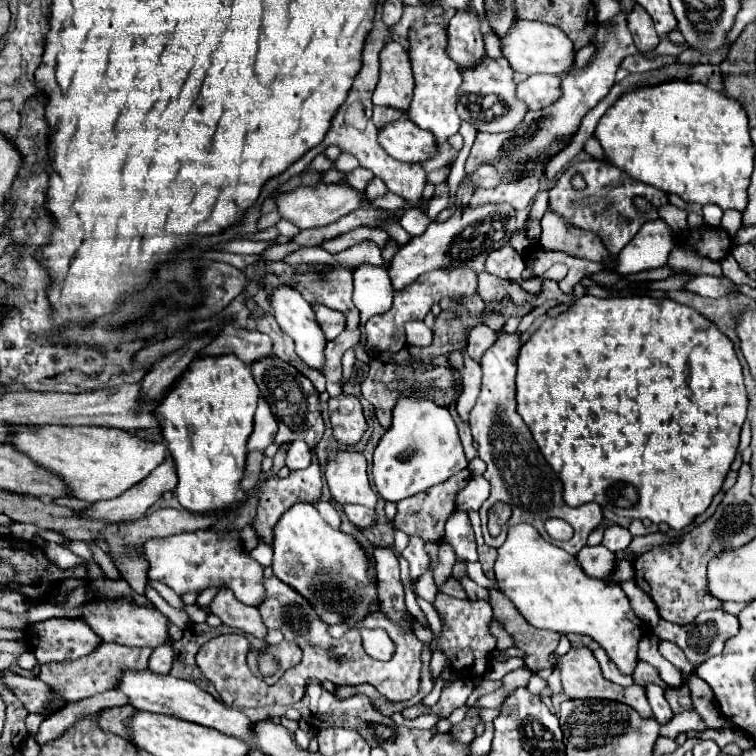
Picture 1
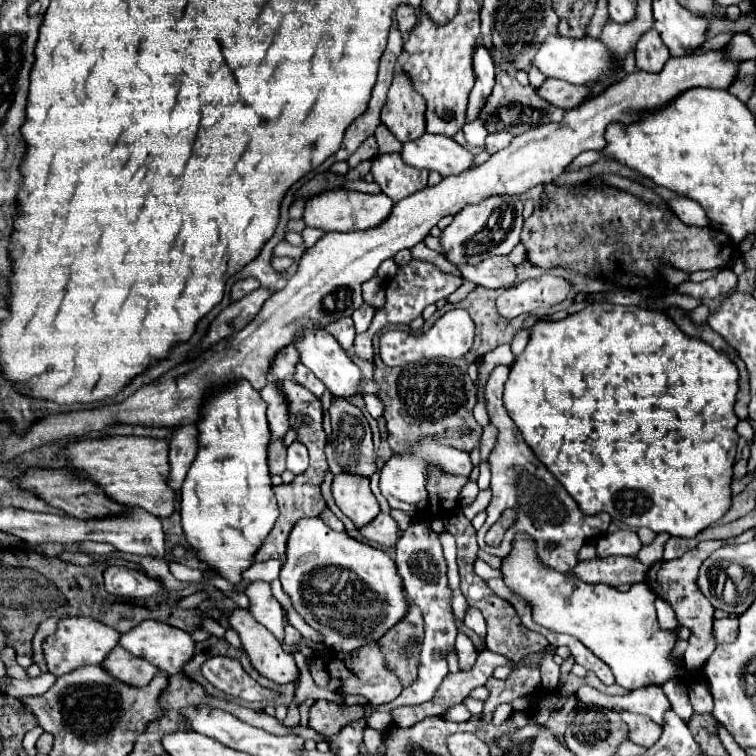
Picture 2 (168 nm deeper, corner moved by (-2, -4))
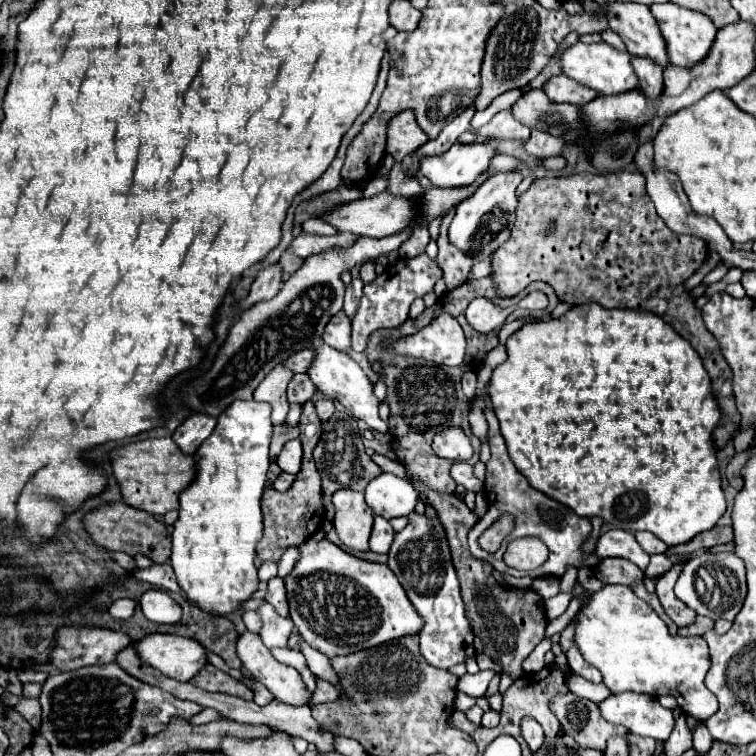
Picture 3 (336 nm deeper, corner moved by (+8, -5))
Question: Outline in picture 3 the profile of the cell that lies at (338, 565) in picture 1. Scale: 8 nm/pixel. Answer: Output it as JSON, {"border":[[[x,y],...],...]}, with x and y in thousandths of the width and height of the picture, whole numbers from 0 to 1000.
{"border":[[[409,710],[398,721],[393,721],[393,726],[398,737],[390,745],[388,755],[374,769],[377,769],[380,795],[382,795],[382,816],[388,819],[396,840],[414,858],[430,864],[438,872],[446,866],[472,864],[472,861],[496,856],[501,851],[557,835],[557,816],[552,813],[544,795],[538,792],[522,758],[512,747],[467,737],[464,731],[454,729],[448,721],[433,716],[430,710],[422,716]]]}

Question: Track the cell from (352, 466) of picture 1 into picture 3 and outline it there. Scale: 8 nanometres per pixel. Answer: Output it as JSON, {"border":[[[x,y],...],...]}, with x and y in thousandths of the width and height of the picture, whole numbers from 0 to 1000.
{"border":[[[448,647],[438,660],[443,671],[440,697],[446,700],[451,718],[470,729],[485,729],[493,679],[483,665],[480,652],[467,647]]]}

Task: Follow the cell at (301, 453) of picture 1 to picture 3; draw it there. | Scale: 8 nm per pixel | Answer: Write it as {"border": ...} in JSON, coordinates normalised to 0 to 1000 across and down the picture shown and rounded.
{"border":[[[385,581],[374,589],[372,602],[366,604],[366,615],[372,618],[372,623],[388,626],[388,628],[398,620],[398,583],[396,581]]]}

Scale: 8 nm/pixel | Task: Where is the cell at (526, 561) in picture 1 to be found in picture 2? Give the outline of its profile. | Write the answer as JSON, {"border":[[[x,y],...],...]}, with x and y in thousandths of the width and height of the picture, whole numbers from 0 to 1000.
{"border":[[[692,706],[684,709],[684,714],[679,720],[679,730],[676,730],[676,735],[671,735],[665,741],[663,754],[668,759],[671,775],[705,799],[705,817],[708,817],[710,825],[716,825],[721,831],[729,831],[734,836],[747,836],[747,839],[755,839],[755,841],[766,844],[790,870],[795,870],[808,884],[808,889],[813,894],[813,902],[819,907],[829,910],[829,913],[843,913],[843,910],[861,907],[861,905],[874,907],[882,899],[896,899],[896,897],[906,899],[906,902],[914,902],[914,899],[933,902],[930,881],[919,884],[919,886],[909,886],[903,873],[893,873],[888,868],[888,862],[893,857],[893,849],[896,849],[896,831],[890,836],[880,836],[877,831],[872,831],[869,812],[866,812],[866,799],[864,799],[869,788],[866,788],[866,783],[861,783],[858,772],[853,772],[853,770],[837,772],[829,783],[821,783],[821,780],[800,775],[800,772],[787,772],[784,775],[784,772],[766,770],[763,765],[758,765],[753,759],[724,754],[710,741],[708,720]]]}

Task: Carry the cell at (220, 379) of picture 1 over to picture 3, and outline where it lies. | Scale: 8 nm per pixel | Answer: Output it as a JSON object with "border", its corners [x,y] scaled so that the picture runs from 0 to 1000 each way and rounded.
{"border":[[[308,530],[308,536],[303,536],[298,541],[298,546],[292,546],[287,552],[287,562],[284,570],[266,586],[266,591],[261,594],[261,626],[258,634],[250,639],[247,647],[239,649],[237,655],[237,687],[229,694],[229,729],[226,729],[226,747],[231,753],[234,769],[239,774],[239,779],[247,784],[247,792],[258,795],[266,806],[276,808],[276,811],[306,811],[311,806],[316,806],[316,800],[332,790],[332,784],[340,779],[340,750],[337,750],[337,724],[348,710],[348,676],[345,676],[345,655],[348,655],[348,644],[353,636],[353,620],[356,620],[356,583],[358,583],[358,541],[356,533],[340,533],[340,530]]]}

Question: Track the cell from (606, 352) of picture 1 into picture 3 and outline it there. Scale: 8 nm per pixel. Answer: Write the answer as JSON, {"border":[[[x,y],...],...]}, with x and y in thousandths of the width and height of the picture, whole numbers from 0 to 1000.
{"border":[[[774,401],[758,406],[739,422],[692,430],[671,448],[671,467],[673,467],[671,478],[655,485],[649,496],[649,530],[673,594],[673,604],[708,647],[724,652],[737,663],[745,663],[745,668],[755,671],[769,684],[792,681],[808,694],[827,700],[832,705],[861,702],[885,724],[909,718],[922,705],[946,697],[951,684],[959,679],[959,655],[954,647],[948,594],[943,583],[943,570],[951,560],[954,546],[948,525],[943,522],[940,515],[940,499],[933,491],[925,467],[919,467],[914,454],[906,451],[901,443],[896,443],[890,433],[885,433],[877,422],[872,422],[864,414],[835,409],[800,409],[790,401]]]}

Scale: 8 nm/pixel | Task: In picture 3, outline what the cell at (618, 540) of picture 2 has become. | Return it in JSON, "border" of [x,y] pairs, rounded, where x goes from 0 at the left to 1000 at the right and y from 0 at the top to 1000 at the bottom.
{"border":[[[811,700],[811,702],[803,702],[800,708],[795,708],[790,716],[790,724],[787,724],[787,734],[792,739],[824,737],[824,739],[837,742],[848,753],[853,753],[858,745],[858,734],[845,724],[837,705],[824,702],[824,700]]]}

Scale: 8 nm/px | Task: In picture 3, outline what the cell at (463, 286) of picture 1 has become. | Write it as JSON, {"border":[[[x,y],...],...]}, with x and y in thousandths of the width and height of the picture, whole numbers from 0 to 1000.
{"border":[[[562,335],[544,340],[544,343],[528,343],[522,351],[517,351],[507,364],[501,364],[493,374],[483,377],[480,393],[475,401],[475,411],[467,419],[467,446],[464,446],[464,459],[470,464],[480,464],[485,456],[485,448],[493,438],[507,435],[507,433],[525,433],[538,422],[541,406],[546,396],[560,393],[562,388],[570,388],[575,374],[586,366],[583,353],[578,345],[567,343]]]}

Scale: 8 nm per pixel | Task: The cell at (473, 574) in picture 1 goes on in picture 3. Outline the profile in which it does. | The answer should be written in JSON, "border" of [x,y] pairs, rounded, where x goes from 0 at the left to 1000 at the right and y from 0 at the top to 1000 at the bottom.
{"border":[[[761,853],[750,861],[750,874],[753,874],[755,888],[769,893],[769,896],[774,896],[776,901],[782,901],[782,903],[795,903],[798,901],[795,890],[769,869],[769,864],[766,864],[766,858]]]}

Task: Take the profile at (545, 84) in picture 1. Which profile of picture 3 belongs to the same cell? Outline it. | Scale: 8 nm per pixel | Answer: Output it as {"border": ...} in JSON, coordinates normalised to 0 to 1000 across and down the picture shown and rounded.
{"border":[[[747,99],[729,102],[718,112],[718,120],[734,136],[755,136],[763,142],[769,142],[774,134],[782,134],[784,128],[790,128],[790,126],[784,126],[784,118],[776,118],[771,112],[761,112],[761,107]]]}

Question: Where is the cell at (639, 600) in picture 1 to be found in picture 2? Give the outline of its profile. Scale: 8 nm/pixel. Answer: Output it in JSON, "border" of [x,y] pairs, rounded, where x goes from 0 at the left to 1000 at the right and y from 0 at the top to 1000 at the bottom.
{"border":[[[806,735],[806,738],[787,738],[776,743],[766,743],[755,759],[766,762],[766,767],[776,772],[840,772],[853,770],[856,765],[856,749],[851,749],[843,738],[829,735]]]}

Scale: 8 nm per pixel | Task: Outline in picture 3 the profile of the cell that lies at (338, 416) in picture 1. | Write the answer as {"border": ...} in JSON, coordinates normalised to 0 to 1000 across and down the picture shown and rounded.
{"border":[[[443,544],[443,549],[427,560],[427,573],[417,591],[414,604],[417,604],[419,620],[425,626],[425,639],[427,639],[425,644],[427,644],[430,655],[443,652],[448,647],[448,642],[470,647],[470,649],[480,649],[485,644],[485,639],[493,631],[499,631],[499,626],[504,626],[504,620],[483,599],[478,570],[472,565],[472,554],[459,546],[451,546],[451,544]]]}

